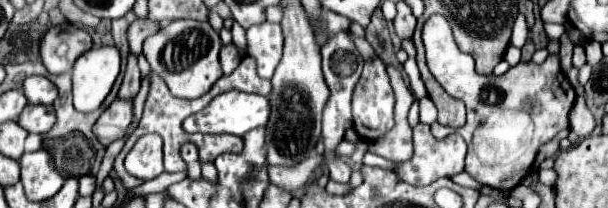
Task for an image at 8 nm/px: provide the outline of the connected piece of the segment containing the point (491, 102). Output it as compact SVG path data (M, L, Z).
M431 16L425 22L423 44L427 50L427 66L431 74L453 98L463 100L467 110L467 124L463 128L451 130L449 126L433 124L431 134L437 140L443 140L455 132L461 134L463 140L471 146L475 128L489 118L489 150L469 148L465 172L483 186L497 188L501 192L513 190L529 176L539 148L553 140L561 130L569 128L569 112L575 102L575 90L563 74L559 58L547 56L541 66L533 62L519 62L503 76L489 74L489 78L481 78L481 74L475 72L473 58L457 48L451 26L443 16Z

